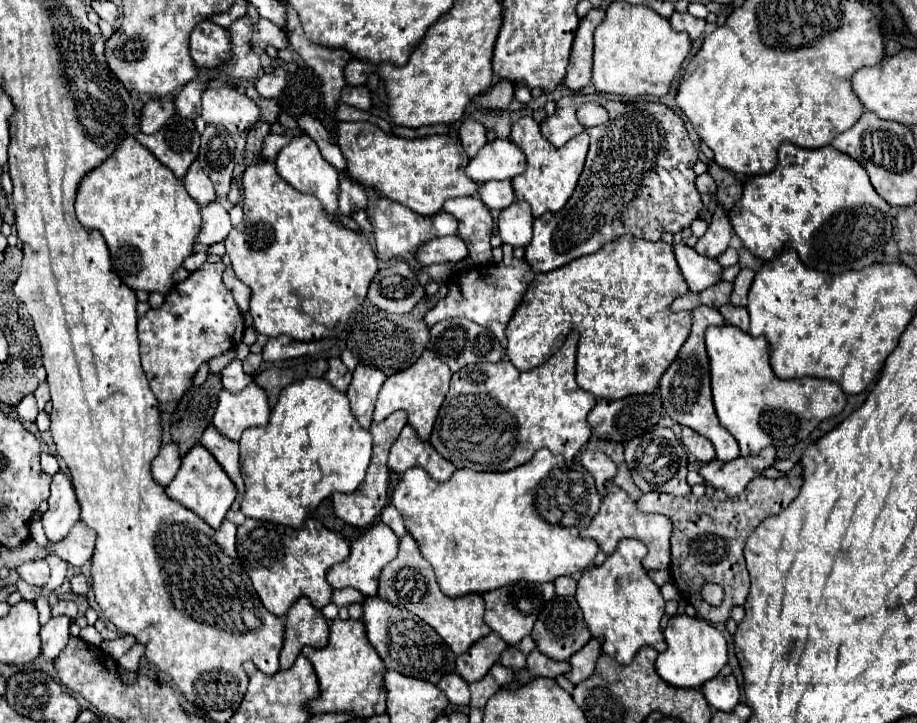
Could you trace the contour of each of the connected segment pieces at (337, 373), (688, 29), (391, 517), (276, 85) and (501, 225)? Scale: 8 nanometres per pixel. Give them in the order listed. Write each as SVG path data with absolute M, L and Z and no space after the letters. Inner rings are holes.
M330 358L328 362L330 362L330 368L328 368L328 372L324 374L324 380L326 380L328 384L332 384L338 392L346 392L352 374L346 370L346 366L342 364L340 358Z
M674 12L672 18L670 18L670 24L674 30L678 32L686 32L690 36L690 40L696 40L702 32L704 32L704 26L706 22L704 20L698 20L694 16L690 16L688 12Z
M392 504L384 508L384 512L382 512L380 520L382 520L386 526L390 526L390 528L392 528L392 530L398 534L398 538L402 538L402 536L404 536L406 528L404 528L402 516L400 516L400 512L398 512L398 510L394 510L394 506L392 506Z
M276 68L272 74L264 74L256 80L256 90L262 98L278 98L286 86L286 72Z
M514 202L504 208L498 216L498 234L504 244L512 248L528 246L532 240L532 222L534 216L530 212L528 202Z

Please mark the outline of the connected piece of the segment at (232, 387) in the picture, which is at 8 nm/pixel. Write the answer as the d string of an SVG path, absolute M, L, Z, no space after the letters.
M232 360L222 372L222 386L230 392L240 392L242 388L246 388L252 382L252 376L244 374L242 370L242 362L240 360Z

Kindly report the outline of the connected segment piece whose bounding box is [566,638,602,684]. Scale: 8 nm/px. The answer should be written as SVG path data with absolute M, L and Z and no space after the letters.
M592 638L588 642L588 646L584 646L584 650L578 650L568 662L572 666L570 672L566 672L566 678L572 682L572 684L578 684L580 680L588 678L594 670L594 664L596 664L596 658L600 656L600 642L596 638Z

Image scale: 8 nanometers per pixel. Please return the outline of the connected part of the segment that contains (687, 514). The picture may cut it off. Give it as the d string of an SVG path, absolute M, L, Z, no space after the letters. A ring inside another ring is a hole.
M758 476L758 478L754 478L746 486L744 492L740 492L736 496L726 496L720 490L716 490L712 498L708 498L708 496L696 498L694 494L684 496L684 498L676 498L672 494L648 492L648 494L642 494L642 498L636 502L640 512L666 514L672 520L674 532L672 532L672 564L670 564L670 574L672 574L672 580L676 582L682 598L696 608L696 612L698 612L698 616L702 620L708 620L708 622L714 622L714 624L716 622L726 622L730 618L730 606L746 602L746 596L748 596L748 590L750 590L750 578L748 578L748 570L746 570L744 556L742 556L744 544L746 544L748 536L756 530L756 526L764 518L780 514L796 498L796 492L800 490L800 486L802 486L802 478L800 476L796 476L796 478L776 478L776 480ZM708 582L716 582L716 584L720 584L724 588L724 602L722 602L722 606L710 606L702 598L702 586L708 584Z

